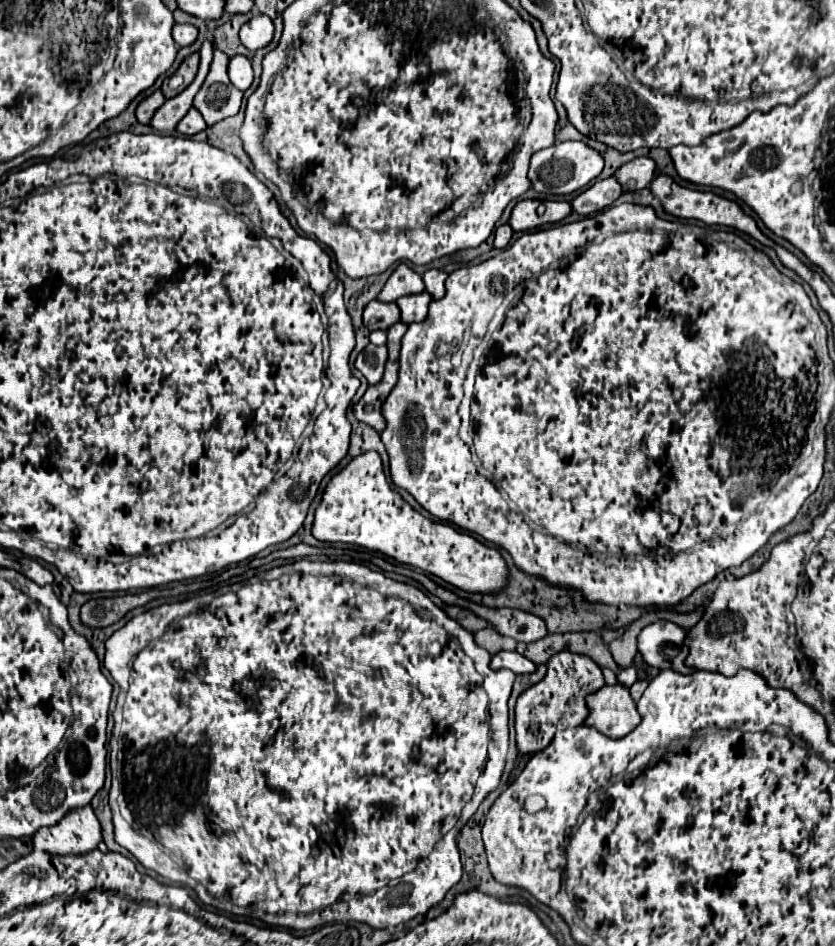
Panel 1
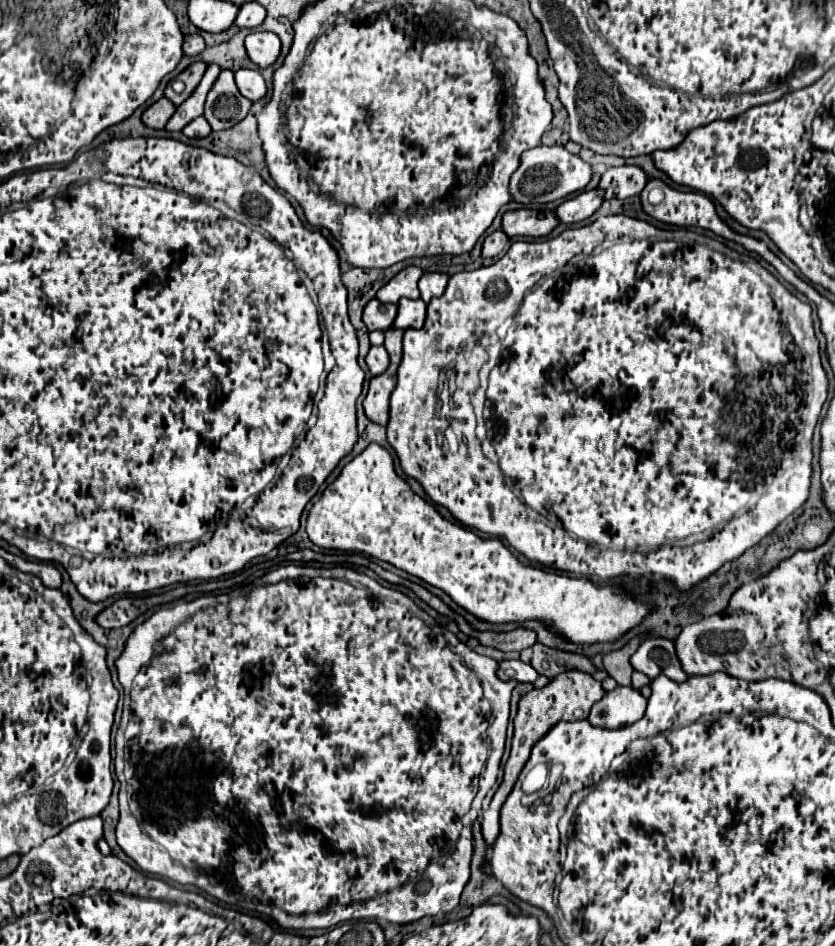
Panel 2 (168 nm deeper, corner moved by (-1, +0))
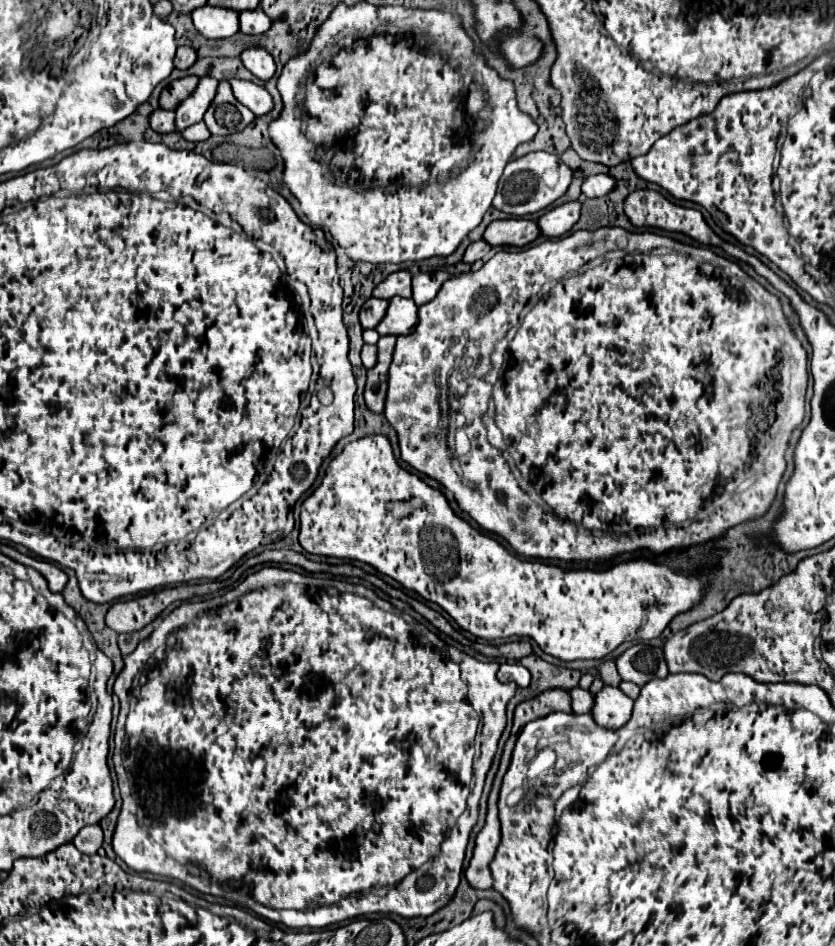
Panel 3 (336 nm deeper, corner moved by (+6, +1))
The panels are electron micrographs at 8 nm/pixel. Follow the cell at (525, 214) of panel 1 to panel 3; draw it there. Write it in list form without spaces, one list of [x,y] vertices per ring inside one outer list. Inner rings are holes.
[[[508,218],[508,220],[494,220],[488,224],[484,232],[484,240],[492,246],[524,246],[530,244],[540,236],[540,228],[534,220],[526,218]]]

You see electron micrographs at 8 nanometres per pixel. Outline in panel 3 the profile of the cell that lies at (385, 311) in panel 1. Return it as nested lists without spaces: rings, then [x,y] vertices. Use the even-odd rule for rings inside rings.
[[[368,298],[360,310],[360,324],[362,328],[376,328],[380,324],[380,320],[384,318],[386,314],[386,308],[388,308],[388,302],[386,300],[380,300],[380,298]]]

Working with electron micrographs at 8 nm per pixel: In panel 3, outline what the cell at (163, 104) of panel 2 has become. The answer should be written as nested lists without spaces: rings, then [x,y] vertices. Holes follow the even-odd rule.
[[[156,108],[150,114],[150,128],[156,130],[158,134],[166,134],[166,132],[174,132],[174,110],[164,110],[164,108]]]

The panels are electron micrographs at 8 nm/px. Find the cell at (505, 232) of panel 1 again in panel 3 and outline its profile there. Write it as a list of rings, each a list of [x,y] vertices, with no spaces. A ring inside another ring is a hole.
[[[486,240],[472,242],[472,244],[466,248],[466,252],[464,252],[464,262],[474,264],[476,260],[482,260],[482,258],[484,258],[484,254],[488,254],[488,252],[490,252],[490,248],[492,248],[492,246],[490,246]]]

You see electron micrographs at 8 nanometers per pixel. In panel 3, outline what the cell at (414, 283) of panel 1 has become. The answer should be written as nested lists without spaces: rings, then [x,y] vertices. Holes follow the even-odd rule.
[[[398,270],[392,272],[386,280],[382,280],[374,288],[374,296],[382,300],[390,300],[392,296],[402,296],[402,298],[412,298],[412,274],[408,270]]]

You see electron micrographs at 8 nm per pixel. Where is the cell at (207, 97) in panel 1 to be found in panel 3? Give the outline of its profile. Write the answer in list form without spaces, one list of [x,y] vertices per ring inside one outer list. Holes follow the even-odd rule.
[[[222,80],[218,84],[212,104],[208,106],[204,114],[204,122],[208,130],[220,136],[234,134],[234,132],[240,132],[252,120],[254,120],[254,114],[234,98],[230,84]]]

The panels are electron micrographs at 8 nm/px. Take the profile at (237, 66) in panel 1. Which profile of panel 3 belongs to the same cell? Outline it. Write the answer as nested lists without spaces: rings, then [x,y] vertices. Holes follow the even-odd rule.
[[[230,80],[234,96],[240,104],[248,106],[254,114],[266,114],[268,110],[272,110],[272,96],[268,94],[268,90],[260,84],[254,84],[250,80]]]

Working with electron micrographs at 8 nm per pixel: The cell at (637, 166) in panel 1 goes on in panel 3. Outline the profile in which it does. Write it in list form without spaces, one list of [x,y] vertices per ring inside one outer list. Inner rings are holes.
[[[594,174],[584,180],[582,194],[586,198],[600,198],[610,194],[614,188],[616,188],[616,180],[610,174]]]

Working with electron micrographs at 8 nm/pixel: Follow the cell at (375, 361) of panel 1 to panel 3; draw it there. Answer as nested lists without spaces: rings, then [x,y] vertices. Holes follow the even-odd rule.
[[[364,344],[364,348],[362,348],[362,364],[364,364],[364,368],[372,368],[376,364],[376,360],[378,360],[376,346]]]

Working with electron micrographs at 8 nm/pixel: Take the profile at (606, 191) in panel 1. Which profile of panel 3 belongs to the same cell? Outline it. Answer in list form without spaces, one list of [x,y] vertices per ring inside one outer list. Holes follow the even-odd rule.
[[[572,200],[572,202],[564,202],[564,204],[548,210],[538,220],[538,226],[540,226],[542,234],[548,236],[548,238],[560,238],[566,232],[570,232],[570,228],[580,218],[580,208],[582,208],[582,204],[578,200]]]

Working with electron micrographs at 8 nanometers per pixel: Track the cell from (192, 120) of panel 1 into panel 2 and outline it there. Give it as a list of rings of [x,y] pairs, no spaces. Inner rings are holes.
[[[197,117],[195,121],[191,121],[187,125],[187,129],[183,129],[183,133],[189,139],[203,139],[203,137],[207,137],[211,133],[211,127],[209,127],[209,123],[207,123],[205,117]]]

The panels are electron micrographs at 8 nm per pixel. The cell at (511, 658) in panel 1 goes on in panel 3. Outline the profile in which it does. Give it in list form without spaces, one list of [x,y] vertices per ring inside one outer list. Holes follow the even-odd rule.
[[[506,662],[506,664],[500,664],[498,680],[500,682],[516,682],[520,688],[526,688],[530,684],[530,672],[518,662]]]

